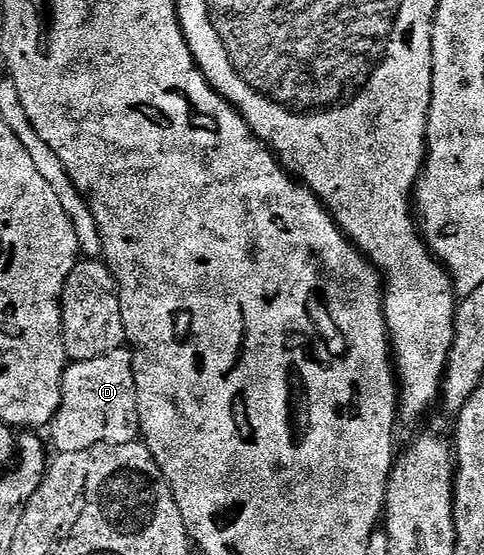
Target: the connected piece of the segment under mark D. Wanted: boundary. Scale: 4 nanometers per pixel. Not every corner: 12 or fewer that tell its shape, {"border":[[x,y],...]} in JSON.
{"border":[[127,347],[69,363],[60,452],[140,436]]}

